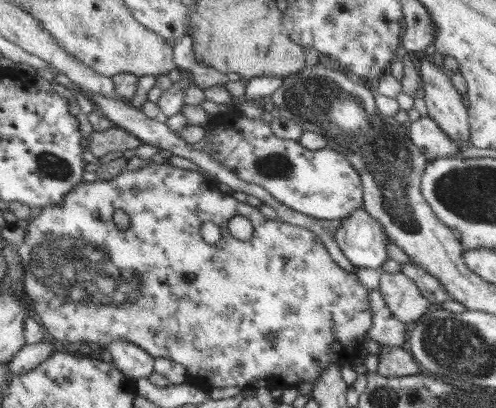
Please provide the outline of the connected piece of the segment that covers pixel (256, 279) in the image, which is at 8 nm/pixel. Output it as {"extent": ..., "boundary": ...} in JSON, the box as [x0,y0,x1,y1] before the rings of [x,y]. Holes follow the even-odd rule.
{"extent":[18,163,372,392],"boundary":[[[145,163],[137,171],[124,170],[112,180],[97,180],[80,182],[74,186],[61,203],[54,206],[47,206],[38,211],[38,216],[25,222],[26,234],[22,242],[18,244],[18,255],[24,261],[24,291],[30,299],[30,312],[36,321],[46,329],[54,339],[62,341],[64,345],[81,341],[82,343],[97,343],[107,347],[108,343],[114,341],[130,341],[138,347],[142,347],[148,355],[164,357],[174,363],[180,363],[187,371],[190,381],[200,390],[210,392],[212,389],[224,389],[224,387],[240,387],[257,390],[259,387],[272,389],[290,388],[302,382],[310,381],[315,383],[322,375],[322,370],[328,366],[352,364],[354,359],[359,357],[363,342],[367,339],[368,330],[372,328],[372,311],[368,289],[362,285],[356,275],[343,271],[334,259],[330,257],[320,238],[306,229],[290,225],[280,218],[268,219],[258,208],[236,201],[231,194],[223,194],[216,183],[205,179],[200,173],[190,169],[179,169],[167,163]],[[117,209],[125,210],[131,219],[130,227],[126,230],[119,229],[112,216]],[[243,216],[252,223],[254,233],[246,241],[238,241],[228,233],[228,221],[232,217]],[[205,222],[214,223],[222,236],[218,243],[204,242],[200,236],[200,227]],[[272,333],[274,339],[266,341],[264,335]]]}

